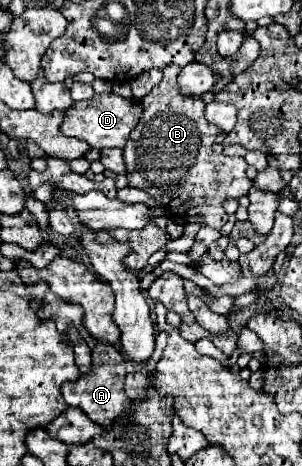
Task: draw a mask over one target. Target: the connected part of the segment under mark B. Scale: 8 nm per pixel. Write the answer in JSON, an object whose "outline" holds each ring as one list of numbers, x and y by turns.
{"outline":[[179,66,163,68,163,80,141,100,133,98,133,104,143,106,143,112,123,148,127,166,125,176,129,178,131,188,141,188,149,196,173,196,167,210,175,218,181,218,183,222,201,220,201,226,221,228,229,218,223,210,223,202,247,196,253,182,245,174,247,162,243,156,229,158,213,154,211,146,221,130,203,118,205,104,201,98,187,98,179,92,179,70]]}

